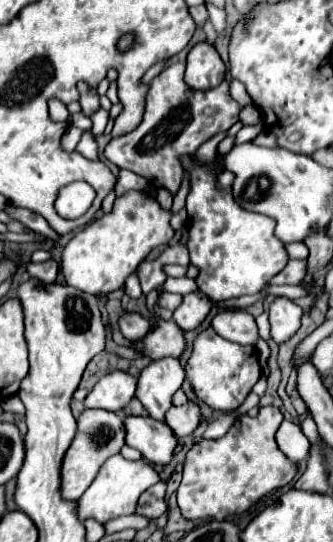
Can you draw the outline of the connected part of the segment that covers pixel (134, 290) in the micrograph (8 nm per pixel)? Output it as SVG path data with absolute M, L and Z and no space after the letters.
M132 273L132 275L126 279L124 291L126 291L126 293L132 297L132 299L138 299L138 297L142 297L142 289L140 289L140 283L138 283L138 277L136 277L136 273Z

